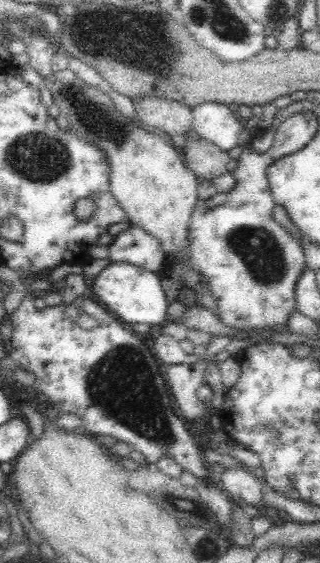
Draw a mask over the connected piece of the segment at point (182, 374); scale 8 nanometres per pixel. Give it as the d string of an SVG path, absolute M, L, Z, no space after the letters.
M205 359L193 365L174 364L165 365L167 383L175 399L177 407L187 420L199 419L207 413L208 404L199 401L197 389L204 381L204 374L210 361Z

